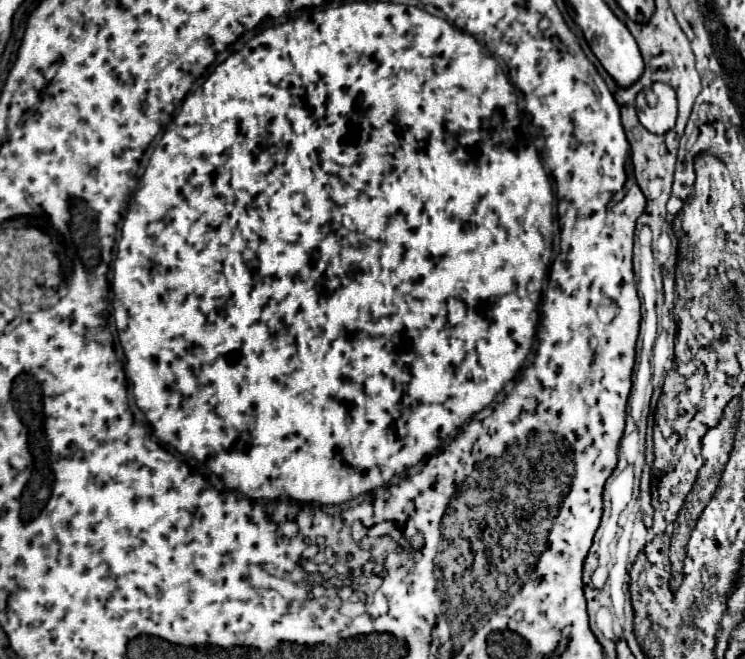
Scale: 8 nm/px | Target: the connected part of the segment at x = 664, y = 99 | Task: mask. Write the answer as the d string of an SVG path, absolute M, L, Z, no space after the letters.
M654 83L650 89L656 93L658 103L654 107L650 107L648 103L642 103L642 105L636 107L636 111L638 111L640 123L650 133L664 135L676 123L676 113L678 113L678 109L676 109L676 93L666 83Z

